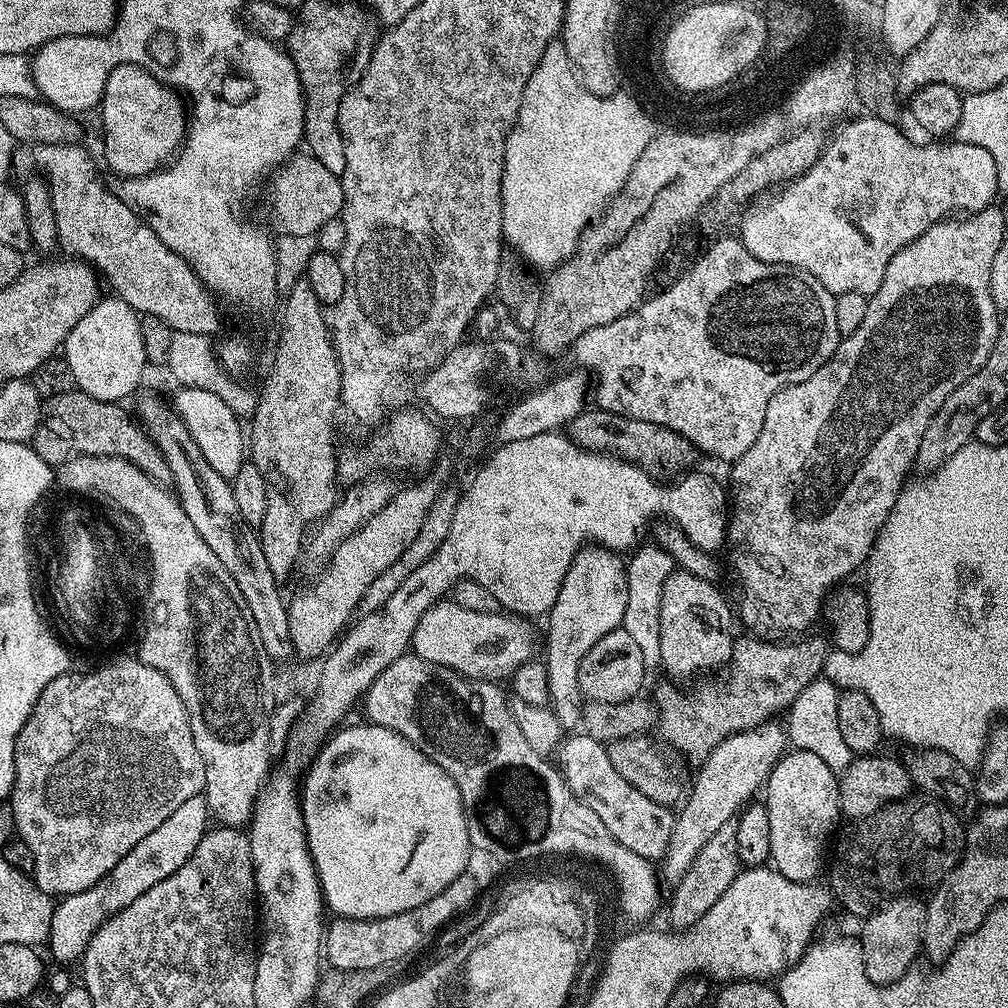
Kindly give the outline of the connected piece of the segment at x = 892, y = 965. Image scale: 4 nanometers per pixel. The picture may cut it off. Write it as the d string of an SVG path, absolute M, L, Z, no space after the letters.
M901 894L885 900L879 909L863 921L858 943L864 954L864 969L872 984L887 986L900 980L913 967L922 952L927 903L916 894Z

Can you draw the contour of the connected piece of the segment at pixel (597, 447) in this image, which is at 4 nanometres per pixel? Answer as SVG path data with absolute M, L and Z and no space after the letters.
M595 406L578 413L566 426L566 435L587 452L603 452L605 456L616 456L619 460L637 464L649 474L684 474L697 467L698 449L689 440L682 438L682 434L654 422L642 422L642 418L626 418L622 414L606 412Z

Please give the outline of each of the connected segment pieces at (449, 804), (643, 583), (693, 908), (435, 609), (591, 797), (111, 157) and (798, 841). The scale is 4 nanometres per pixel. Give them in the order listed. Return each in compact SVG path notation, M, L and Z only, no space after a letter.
M361 722L353 728L341 727L335 734L324 741L320 753L308 767L302 777L302 795L300 809L304 811L304 829L308 841L308 849L312 860L317 864L316 873L320 879L320 889L324 891L324 902L329 913L350 920L377 920L383 916L402 914L406 910L414 910L414 906L422 906L422 902L430 902L434 894L442 894L454 878L465 875L470 853L470 841L467 834L467 820L464 817L464 803L455 782L432 760L431 756L422 754L406 738L402 738L393 728L383 728L377 724Z
M657 544L641 545L627 561L627 600L623 614L623 627L630 638L641 647L645 671L652 672L662 666L661 662L661 596L662 586L672 571L675 571L673 558Z
M731 823L722 826L722 830L718 830L718 834L714 834L714 838L710 838L706 842L706 846L702 846L702 850L698 850L690 870L686 870L683 878L671 889L672 905L668 908L668 916L672 919L671 927L683 930L696 924L698 918L702 918L718 902L718 898L722 898L722 894L726 894L726 886L730 886L730 882L734 882L737 871L736 826L735 823Z
M441 598L434 606L424 609L418 626L412 631L411 651L426 662L437 664L443 668L454 670L459 676L466 676L470 680L491 680L504 682L511 678L526 662L530 662L537 655L536 632L531 628L527 619L515 614L498 612L479 612L478 610L465 610L458 606L451 598Z
M587 734L569 735L558 749L559 756L558 768L568 789L587 808L594 810L594 814L598 814L598 822L602 822L602 826L610 830L612 837L626 846L626 850L642 854L642 858L653 862L663 861L676 821L673 809L658 802L650 802L650 798L642 794L642 790L634 790L634 786L630 786L630 782L626 782L626 778L622 778L618 770L614 770L607 747Z
M133 64L116 65L111 70L98 105L99 112L100 120L104 123L104 160L117 172L117 177L137 178L165 167L184 142L186 104L181 93Z
M799 750L792 751L789 751L787 755L785 755L779 760L779 762L777 762L776 767L773 768L766 781L766 793L768 792L766 807L768 809L768 817L770 818L770 860L776 871L784 873L786 878L790 878L794 882L802 882L803 884L807 884L817 879L816 875L819 874L820 867L822 867L821 869L825 867L826 852L824 856L824 847L827 846L828 839L830 839L830 844L834 833L837 831L836 823L838 823L839 820L842 820L842 813L840 811L840 781L834 775L832 768L830 766L826 766L826 762L822 762L822 758L818 758L818 754L814 754L813 752L802 752Z

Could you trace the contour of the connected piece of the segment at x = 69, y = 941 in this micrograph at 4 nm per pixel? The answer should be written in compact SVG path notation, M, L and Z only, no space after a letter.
M200 793L182 802L169 818L146 834L122 861L102 877L94 887L88 887L78 894L63 897L54 907L51 916L51 928L47 945L53 956L60 962L72 962L81 959L85 946L89 944L97 928L115 913L140 898L142 894L156 886L162 879L181 868L197 849L198 842L208 831L211 812L208 799Z

